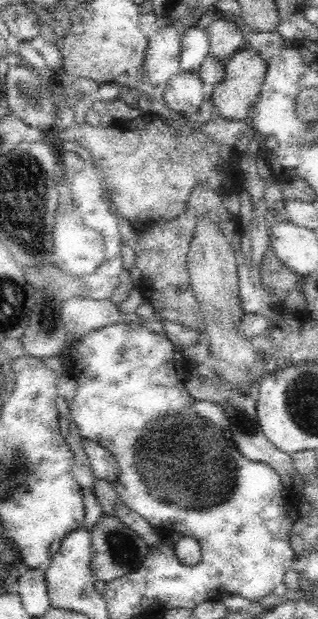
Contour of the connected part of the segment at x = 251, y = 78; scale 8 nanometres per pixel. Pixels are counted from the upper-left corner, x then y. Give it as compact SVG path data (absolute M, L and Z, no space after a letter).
M244 46L243 49L234 53L226 63L225 77L213 91L212 100L215 105L215 114L225 119L244 121L247 118L250 107L258 99L264 77L267 73L266 61L253 49Z

